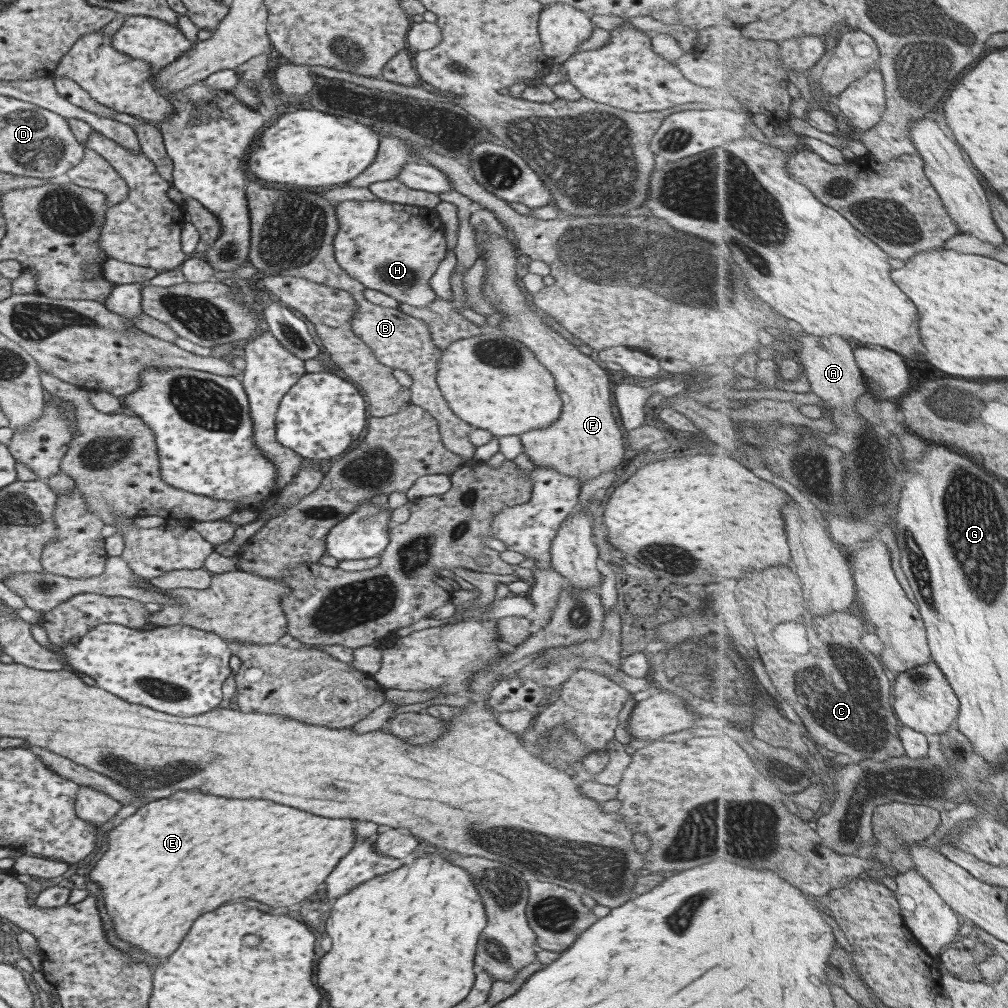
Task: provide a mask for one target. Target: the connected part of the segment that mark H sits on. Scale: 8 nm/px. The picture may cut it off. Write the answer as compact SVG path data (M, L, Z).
M345 200L334 203L334 206L338 227L332 238L332 247L334 259L341 270L364 288L386 294L398 304L417 308L429 306L436 297L429 287L429 278L439 271L446 250L443 226L434 210L379 200Z

